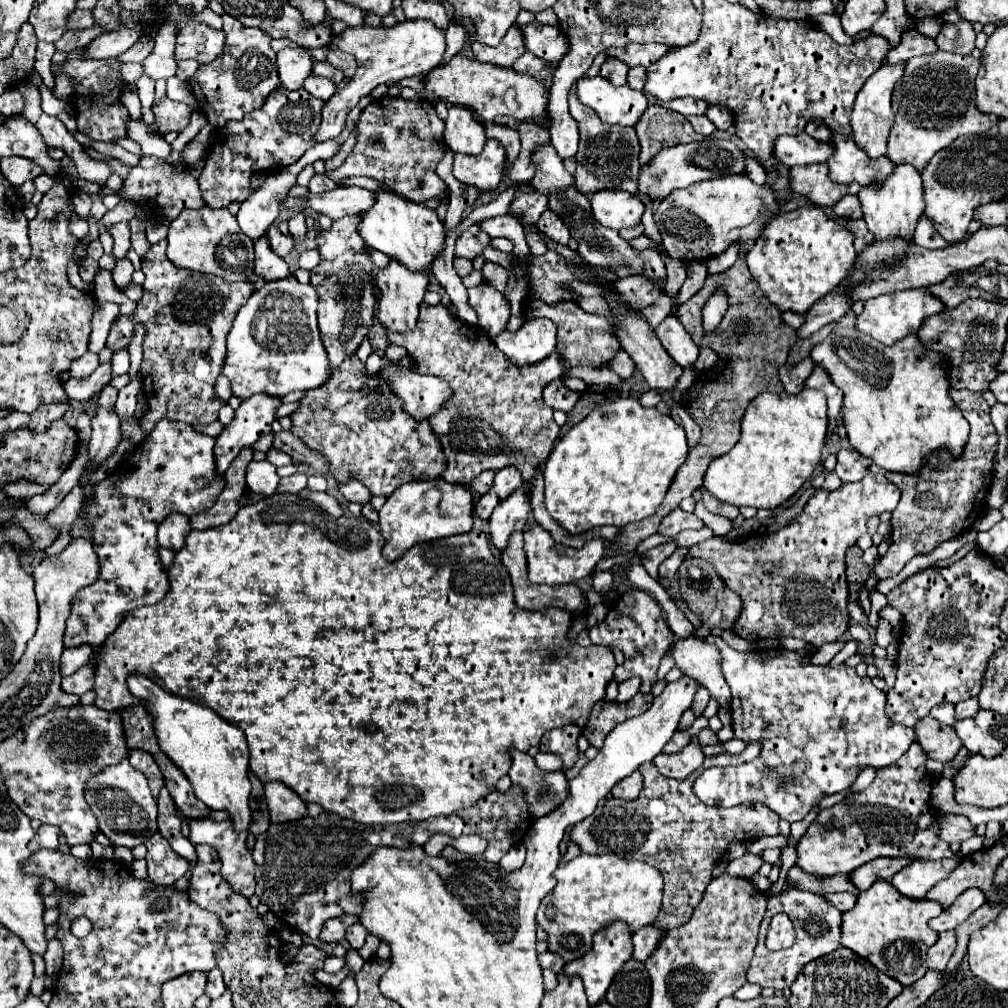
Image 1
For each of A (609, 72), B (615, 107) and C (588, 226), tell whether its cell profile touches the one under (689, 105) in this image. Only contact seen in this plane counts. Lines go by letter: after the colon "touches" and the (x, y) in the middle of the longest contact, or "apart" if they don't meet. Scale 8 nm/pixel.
A: apart
B: touches (646, 99)
C: apart

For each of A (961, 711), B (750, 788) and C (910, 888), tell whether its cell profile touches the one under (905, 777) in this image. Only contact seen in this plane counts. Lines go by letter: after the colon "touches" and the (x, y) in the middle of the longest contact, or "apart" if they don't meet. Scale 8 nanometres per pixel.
A: apart
B: touches (898, 758)
C: touches (934, 859)

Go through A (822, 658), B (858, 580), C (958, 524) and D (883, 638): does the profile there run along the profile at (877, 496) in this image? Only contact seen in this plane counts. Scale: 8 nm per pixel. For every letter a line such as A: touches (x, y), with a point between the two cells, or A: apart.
A: touches (831, 642)
B: touches (846, 572)
C: touches (896, 487)
D: apart

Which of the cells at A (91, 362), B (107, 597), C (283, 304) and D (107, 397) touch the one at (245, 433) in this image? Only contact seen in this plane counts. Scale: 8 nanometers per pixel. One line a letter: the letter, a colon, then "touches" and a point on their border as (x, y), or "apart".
A: apart
B: touches (213, 460)
C: touches (260, 394)
D: apart

